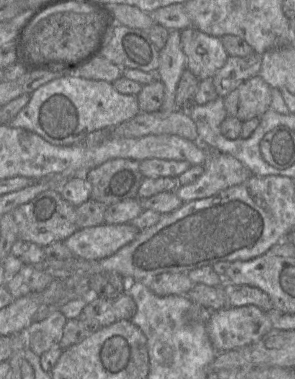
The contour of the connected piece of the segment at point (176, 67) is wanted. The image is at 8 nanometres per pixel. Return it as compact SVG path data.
M169 30L169 38L163 49L159 51L156 76L164 85L161 110L166 112L180 110L176 104L176 89L186 69L186 56L181 48L180 31L182 30Z

